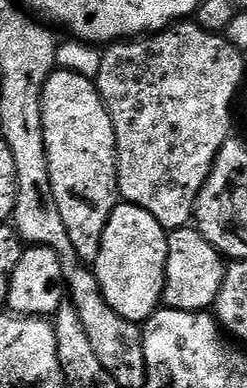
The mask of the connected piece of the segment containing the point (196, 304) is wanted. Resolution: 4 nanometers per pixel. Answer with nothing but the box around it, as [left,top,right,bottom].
[163,227,227,313]

